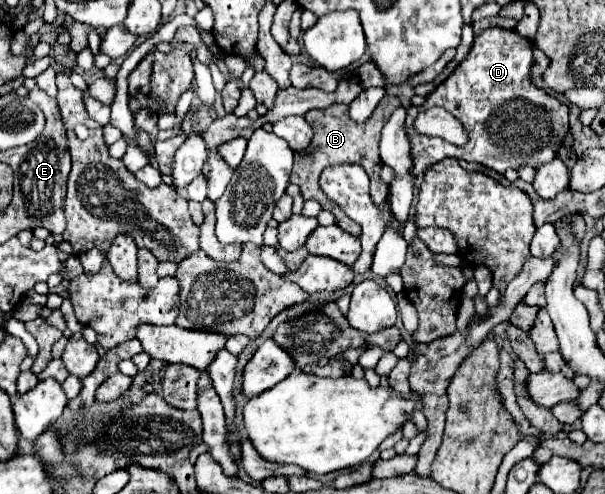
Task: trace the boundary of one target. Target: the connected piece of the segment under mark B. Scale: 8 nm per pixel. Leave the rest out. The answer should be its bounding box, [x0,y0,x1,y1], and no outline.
[290,95,400,219]

